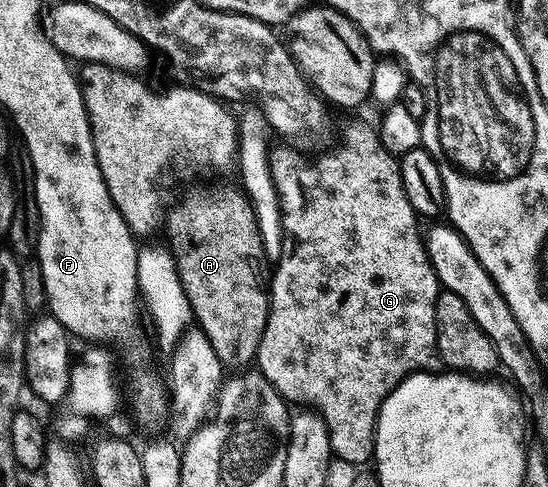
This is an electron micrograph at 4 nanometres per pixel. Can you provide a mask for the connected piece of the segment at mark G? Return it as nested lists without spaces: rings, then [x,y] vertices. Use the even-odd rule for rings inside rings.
[[[352,124],[348,128],[348,146],[342,152],[334,152],[330,156],[324,156],[317,164],[308,165],[302,157],[296,152],[288,152],[285,156],[273,155],[271,157],[271,168],[273,182],[276,184],[277,194],[280,195],[280,209],[283,212],[283,231],[284,231],[284,249],[282,250],[281,260],[275,265],[276,273],[270,276],[270,299],[268,302],[268,317],[266,318],[266,330],[262,334],[262,342],[256,351],[255,367],[270,382],[270,386],[274,386],[274,390],[279,394],[285,402],[291,402],[296,406],[311,406],[319,411],[320,416],[326,422],[328,433],[330,434],[330,446],[332,447],[333,457],[337,461],[345,460],[348,464],[364,464],[373,459],[376,454],[376,423],[378,422],[378,414],[382,402],[386,402],[388,395],[398,387],[407,376],[412,376],[416,372],[431,372],[441,367],[442,361],[436,350],[436,299],[440,297],[442,285],[437,280],[432,263],[428,261],[428,251],[424,249],[422,239],[421,221],[418,219],[418,213],[410,206],[410,198],[406,198],[406,190],[402,182],[402,174],[400,173],[400,162],[397,157],[386,150],[386,146],[380,141],[380,133],[375,127],[367,128],[364,124]]]

